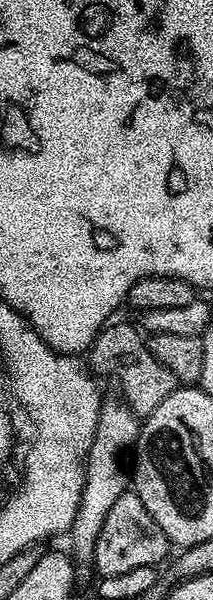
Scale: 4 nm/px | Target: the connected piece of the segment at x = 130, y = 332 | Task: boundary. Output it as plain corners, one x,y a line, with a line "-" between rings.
115,323
104,326
99,336
89,348
91,363
89,367
92,372
100,371
103,375
112,375
115,383
119,386
118,394
136,415
146,417
150,415
165,397
172,395
177,386
177,380
153,353
149,353
147,339
141,334
140,328
131,323

